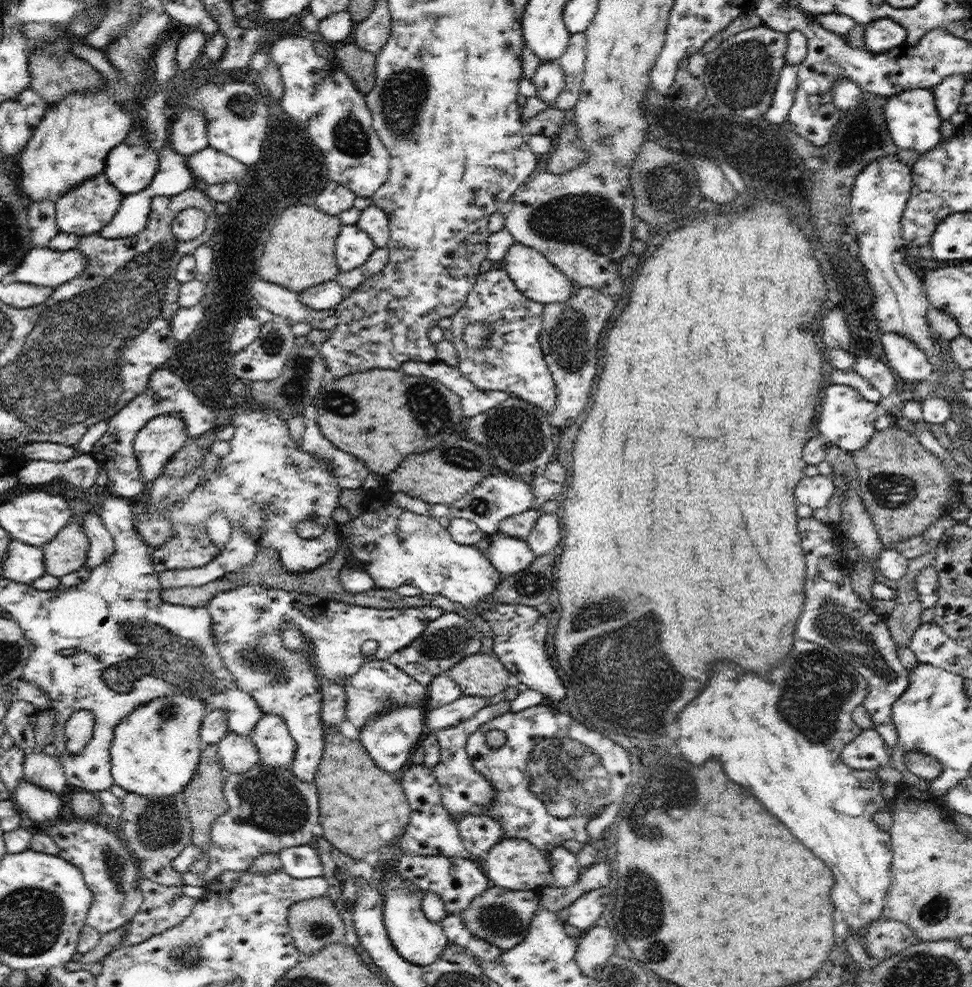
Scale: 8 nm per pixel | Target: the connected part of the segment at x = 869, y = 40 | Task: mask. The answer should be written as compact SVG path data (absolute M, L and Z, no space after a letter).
M880 18L865 26L865 46L876 54L902 46L906 38L907 30L890 18Z

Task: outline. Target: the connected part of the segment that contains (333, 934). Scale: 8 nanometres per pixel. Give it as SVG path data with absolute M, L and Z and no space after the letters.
M328 896L300 901L288 908L290 934L303 957L345 941L345 926Z

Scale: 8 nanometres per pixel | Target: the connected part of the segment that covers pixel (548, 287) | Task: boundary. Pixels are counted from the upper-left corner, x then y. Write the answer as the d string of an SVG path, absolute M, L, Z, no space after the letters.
M515 242L509 246L503 258L503 266L510 278L515 282L516 288L528 298L541 302L543 305L566 302L578 287L568 277L560 272L541 252Z

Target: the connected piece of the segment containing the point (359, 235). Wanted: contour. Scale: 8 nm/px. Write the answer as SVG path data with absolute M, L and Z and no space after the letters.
M344 225L335 242L335 257L340 272L362 266L375 247L370 235L357 225Z

